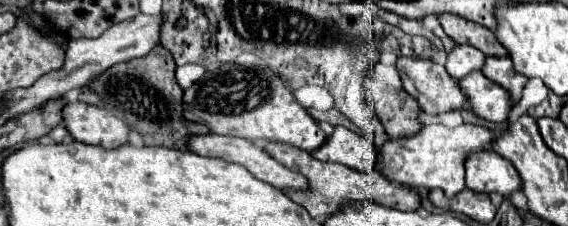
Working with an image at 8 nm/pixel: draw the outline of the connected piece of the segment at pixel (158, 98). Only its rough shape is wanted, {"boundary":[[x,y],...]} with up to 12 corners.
{"boundary":[[173,56],[111,66],[91,86],[145,146],[209,134],[183,116]]}

